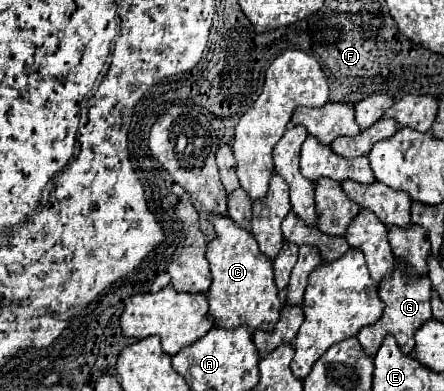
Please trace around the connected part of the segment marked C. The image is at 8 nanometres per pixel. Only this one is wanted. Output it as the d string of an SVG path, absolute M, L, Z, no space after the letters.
M210 217L214 229L216 229L216 239L208 243L206 249L206 257L210 261L210 271L212 271L212 285L206 293L208 299L208 313L214 319L216 327L240 327L246 325L250 329L262 329L262 331L270 331L274 329L278 317L280 317L280 309L282 303L278 299L278 289L274 285L274 277L272 277L272 261L260 253L256 239L242 227L238 227L234 221L230 221L230 217Z

